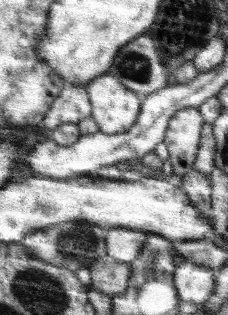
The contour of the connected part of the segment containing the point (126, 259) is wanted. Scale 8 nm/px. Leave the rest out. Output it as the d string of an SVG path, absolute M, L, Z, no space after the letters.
M121 227L109 228L107 231L107 255L118 262L131 263L143 247L145 232Z

